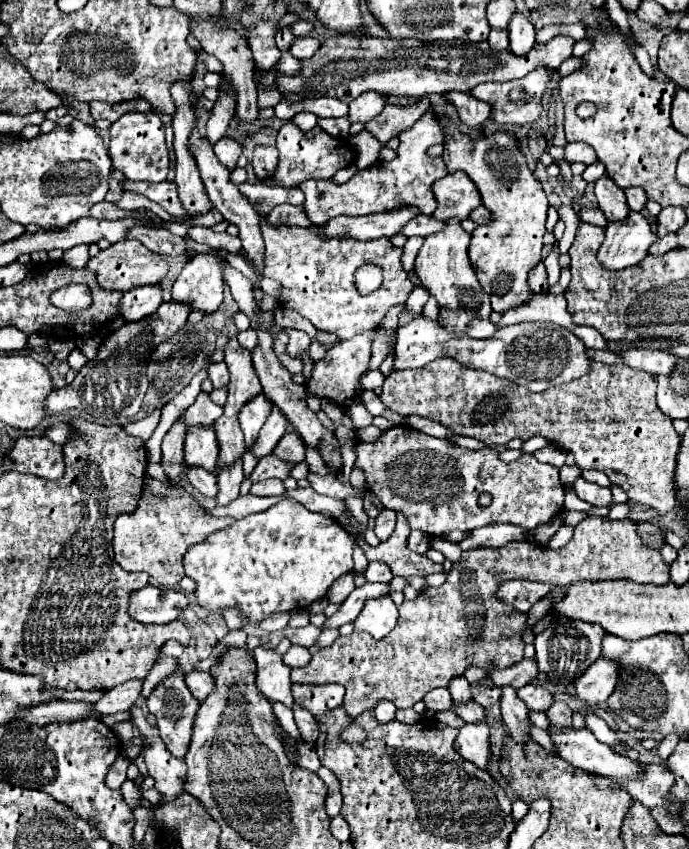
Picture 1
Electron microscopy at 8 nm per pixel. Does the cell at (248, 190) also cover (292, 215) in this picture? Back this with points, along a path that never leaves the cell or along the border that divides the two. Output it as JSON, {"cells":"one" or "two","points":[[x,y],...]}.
{"cells":"two","points":[[264,217],[267,216],[276,206],[282,204],[291,204],[294,206],[303,207]]}

